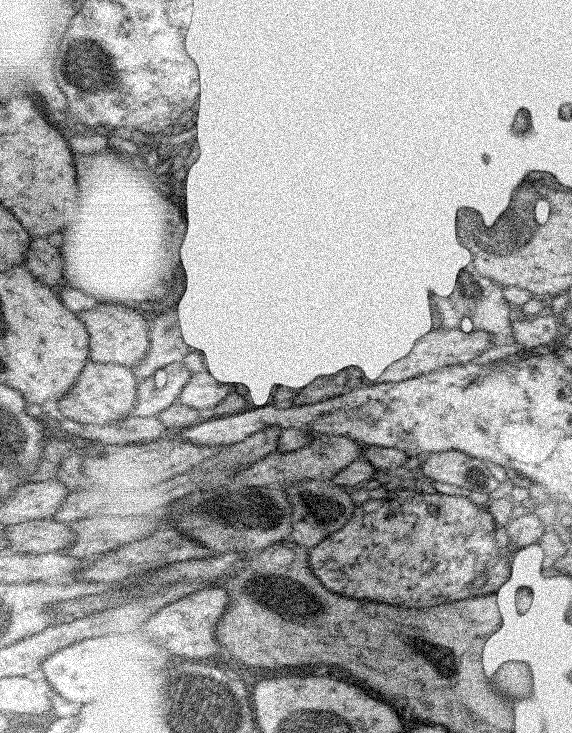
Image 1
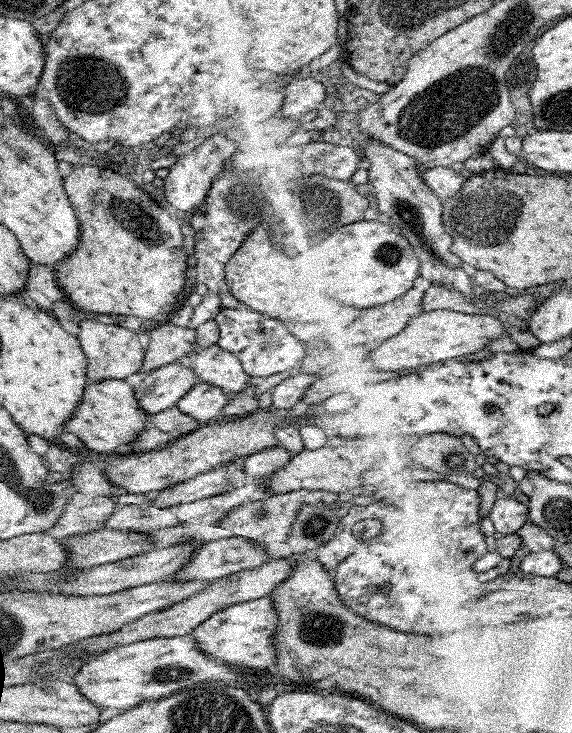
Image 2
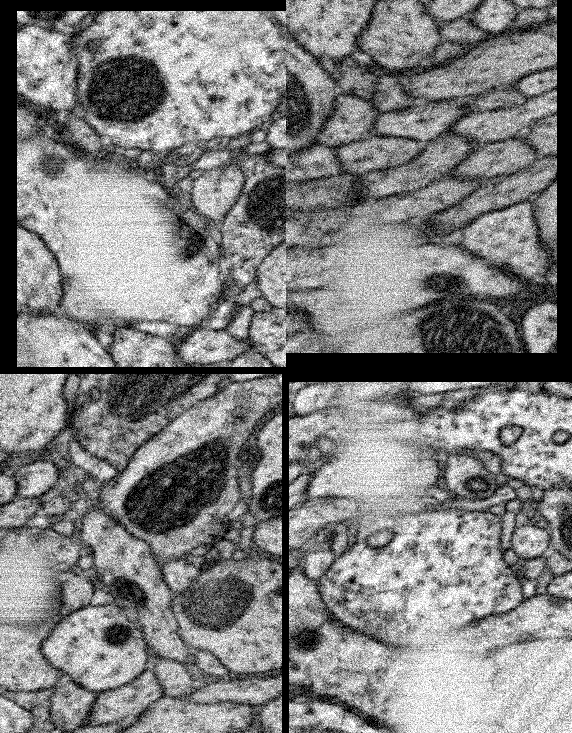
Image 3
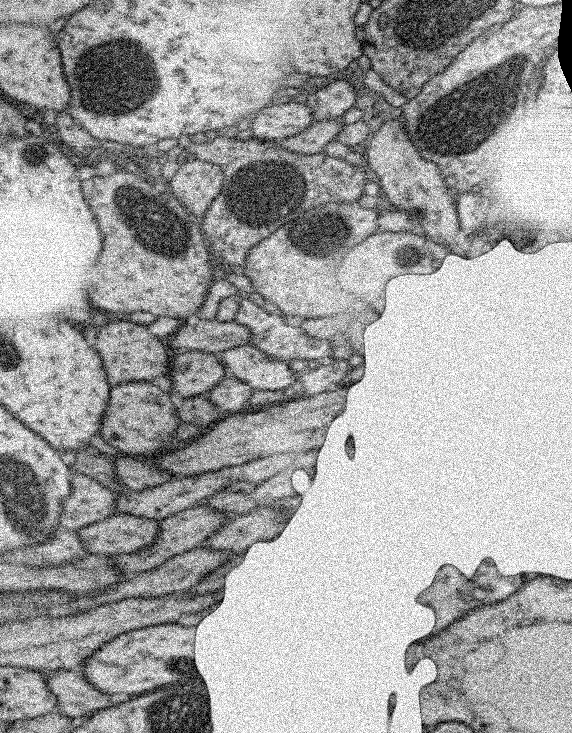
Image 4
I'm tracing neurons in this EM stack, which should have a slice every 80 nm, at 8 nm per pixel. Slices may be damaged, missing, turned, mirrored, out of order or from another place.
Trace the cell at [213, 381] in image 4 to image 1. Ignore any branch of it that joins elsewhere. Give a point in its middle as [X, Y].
[155, 395]

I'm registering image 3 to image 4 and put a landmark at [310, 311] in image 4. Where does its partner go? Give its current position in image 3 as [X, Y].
[20, 685]

